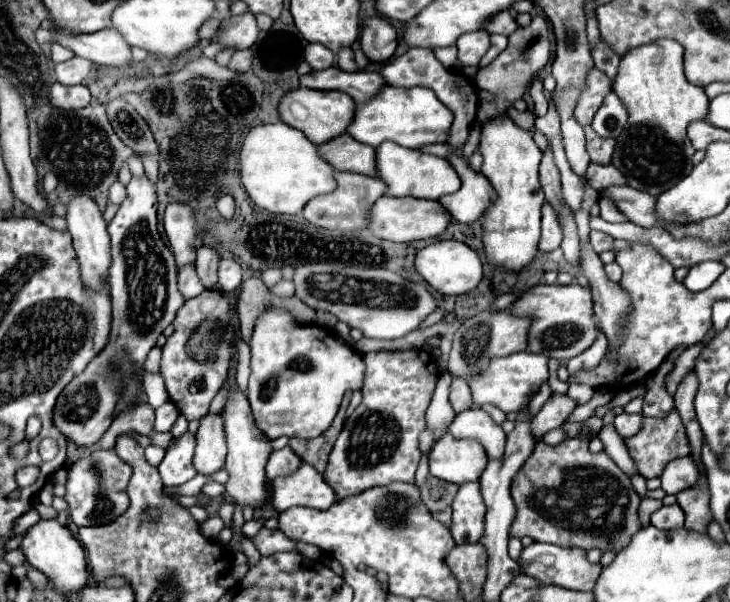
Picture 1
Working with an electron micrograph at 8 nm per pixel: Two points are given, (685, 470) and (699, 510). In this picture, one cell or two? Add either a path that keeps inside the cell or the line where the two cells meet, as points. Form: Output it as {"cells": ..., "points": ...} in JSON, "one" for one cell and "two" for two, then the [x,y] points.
{"cells":"two","points":[[677,496],[679,493],[681,493],[682,490],[687,490],[691,487],[697,486],[698,482],[700,482],[700,476],[702,474]]}

